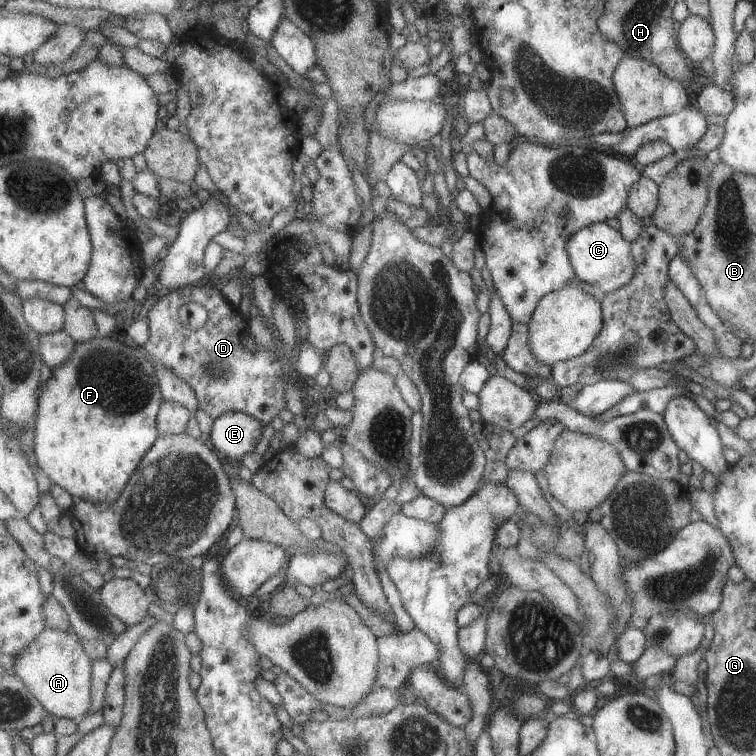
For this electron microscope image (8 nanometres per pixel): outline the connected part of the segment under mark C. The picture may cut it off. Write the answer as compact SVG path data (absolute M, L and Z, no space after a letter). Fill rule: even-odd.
M605 222L591 223L576 230L566 242L565 248L574 276L594 286L599 295L623 286L631 280L635 272L630 242L627 242L619 231L611 229Z

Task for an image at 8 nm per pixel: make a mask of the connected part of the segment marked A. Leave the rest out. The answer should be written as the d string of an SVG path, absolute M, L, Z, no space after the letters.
M47 627L14 659L13 670L35 693L43 706L54 716L80 720L93 705L92 678L94 660L87 654L81 638L73 631Z

